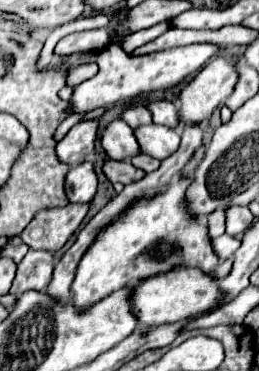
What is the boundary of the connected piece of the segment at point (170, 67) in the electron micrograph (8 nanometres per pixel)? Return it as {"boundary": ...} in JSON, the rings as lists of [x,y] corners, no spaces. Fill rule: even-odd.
{"boundary":[[[194,43],[194,45],[174,47],[174,49],[166,49],[160,53],[152,53],[152,55],[134,59],[134,57],[126,57],[126,53],[120,45],[106,47],[102,51],[102,55],[96,57],[100,71],[92,79],[86,79],[84,83],[80,83],[74,89],[74,97],[72,97],[74,107],[72,109],[74,109],[74,113],[76,111],[92,111],[92,109],[102,107],[102,105],[114,105],[118,101],[134,99],[136,95],[142,95],[142,93],[176,87],[182,79],[200,71],[212,57],[216,57],[222,51],[224,49],[220,45]]]}

